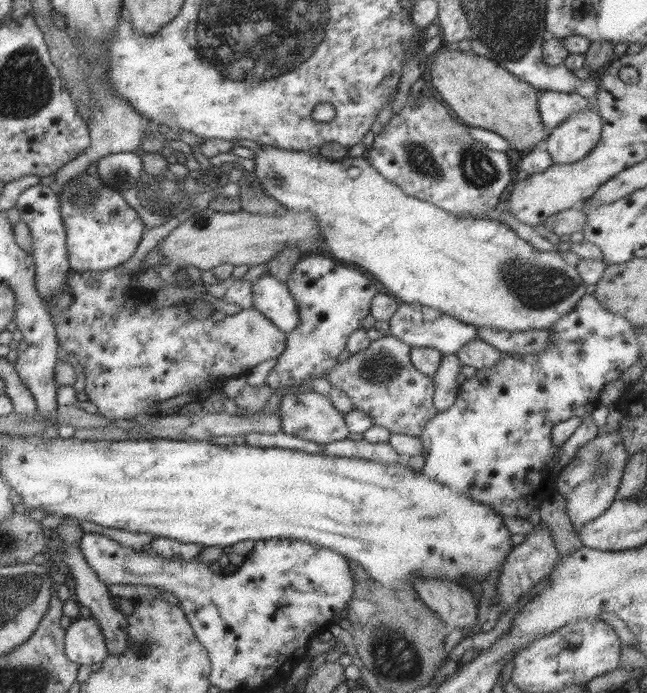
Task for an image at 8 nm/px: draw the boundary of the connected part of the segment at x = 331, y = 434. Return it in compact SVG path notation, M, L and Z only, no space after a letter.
M307 390L302 394L283 395L278 416L281 420L281 431L279 432L302 440L327 444L344 440L349 436L349 430L344 422L344 414L335 410L326 396L316 394L311 390Z

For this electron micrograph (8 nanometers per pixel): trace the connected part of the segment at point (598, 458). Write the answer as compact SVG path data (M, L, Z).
M617 431L596 435L590 442L576 450L571 461L554 480L558 494L565 500L565 512L572 527L581 529L584 523L597 518L609 508L615 498L627 460L629 456Z

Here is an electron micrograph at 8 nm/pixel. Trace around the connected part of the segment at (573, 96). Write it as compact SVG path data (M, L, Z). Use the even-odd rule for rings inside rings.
M540 90L537 102L541 122L547 130L559 126L567 116L590 108L585 97L575 92L563 94L554 90Z

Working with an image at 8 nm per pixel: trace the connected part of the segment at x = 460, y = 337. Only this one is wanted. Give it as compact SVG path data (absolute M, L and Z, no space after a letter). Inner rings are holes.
M403 303L393 312L393 316L387 320L387 334L407 343L410 347L429 347L438 350L442 354L455 355L459 346L467 344L469 340L477 339L477 329L472 324L467 324L439 312L429 306L415 303Z

